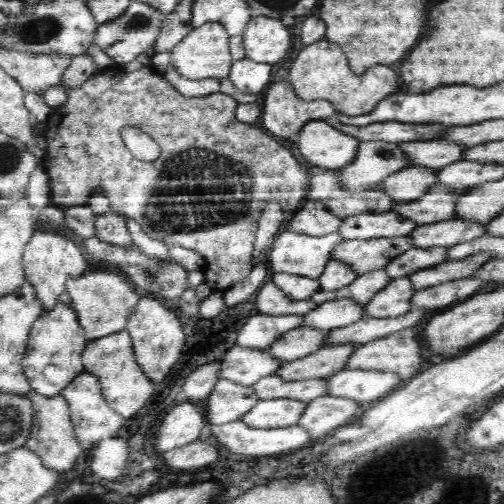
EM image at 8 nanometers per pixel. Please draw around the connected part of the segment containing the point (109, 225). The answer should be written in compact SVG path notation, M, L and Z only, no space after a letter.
M112 211L96 215L94 226L96 229L95 237L98 240L117 244L118 246L130 246L130 244L133 244L125 215Z

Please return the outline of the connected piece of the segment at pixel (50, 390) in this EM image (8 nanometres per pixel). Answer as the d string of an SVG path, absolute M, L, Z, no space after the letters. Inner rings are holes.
M56 303L52 310L42 313L32 325L23 354L23 373L30 381L32 392L44 397L61 394L80 373L86 370L83 350L89 341L70 304Z

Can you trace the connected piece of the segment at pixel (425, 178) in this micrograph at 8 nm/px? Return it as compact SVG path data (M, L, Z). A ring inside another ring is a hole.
M410 165L379 184L396 203L409 203L429 192L438 182L440 168Z

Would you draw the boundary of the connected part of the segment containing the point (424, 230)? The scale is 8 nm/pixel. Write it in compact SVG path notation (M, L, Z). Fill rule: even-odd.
M452 218L423 225L418 224L408 237L414 248L451 247L484 235L486 229L487 223Z

